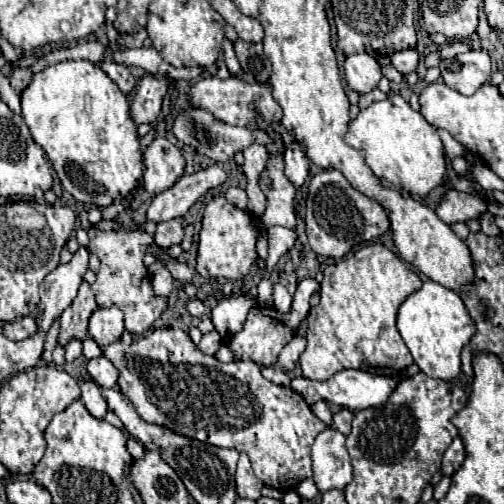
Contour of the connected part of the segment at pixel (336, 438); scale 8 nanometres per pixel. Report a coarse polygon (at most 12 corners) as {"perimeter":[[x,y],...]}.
{"perimeter":[[325,428],[311,448],[319,492],[345,488],[353,464],[345,436]]}

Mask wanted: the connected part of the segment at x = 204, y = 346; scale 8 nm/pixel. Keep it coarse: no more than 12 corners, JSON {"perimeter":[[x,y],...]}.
{"perimeter":[[217,330],[205,334],[199,350],[213,356],[223,340]]}

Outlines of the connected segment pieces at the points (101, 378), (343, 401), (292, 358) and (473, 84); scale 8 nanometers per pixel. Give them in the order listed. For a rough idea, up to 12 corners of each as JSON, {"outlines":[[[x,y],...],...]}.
{"outlines":[[[105,356],[87,364],[89,376],[103,388],[117,384],[117,370]],[[365,370],[313,382],[293,378],[291,388],[313,406],[325,400],[349,410],[381,406],[393,378]],[[303,334],[281,350],[277,362],[285,370],[297,366],[301,352],[307,346]],[[487,50],[439,64],[443,82],[463,96],[491,78]]]}

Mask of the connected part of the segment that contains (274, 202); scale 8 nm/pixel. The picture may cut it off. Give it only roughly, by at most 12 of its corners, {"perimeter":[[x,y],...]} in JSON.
{"perimeter":[[269,156],[259,186],[267,196],[261,222],[297,228],[295,186],[283,156]]}

